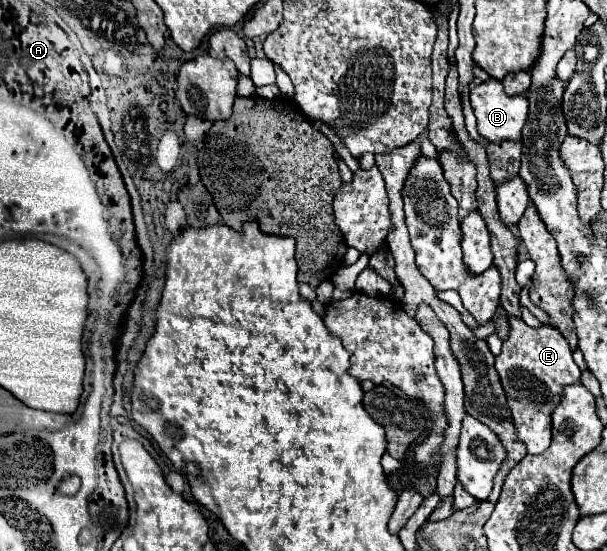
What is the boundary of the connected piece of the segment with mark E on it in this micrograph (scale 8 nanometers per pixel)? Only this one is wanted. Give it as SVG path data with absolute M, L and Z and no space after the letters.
M511 316L509 336L503 342L501 354L495 358L495 368L501 376L517 438L527 446L529 454L545 452L551 444L551 414L561 402L563 388L577 384L581 376L579 366L573 362L569 342L555 326L531 328L521 316Z

